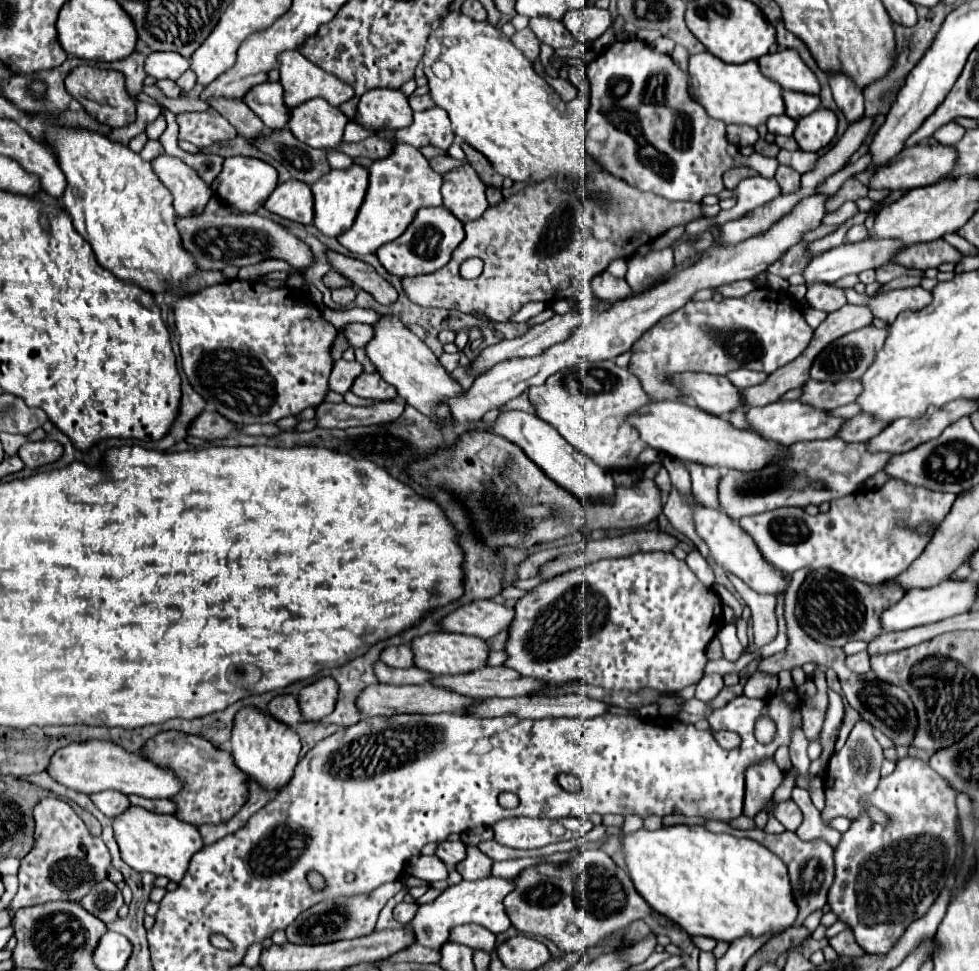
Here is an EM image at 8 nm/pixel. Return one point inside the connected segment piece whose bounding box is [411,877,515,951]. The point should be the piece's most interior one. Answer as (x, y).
(481, 902)

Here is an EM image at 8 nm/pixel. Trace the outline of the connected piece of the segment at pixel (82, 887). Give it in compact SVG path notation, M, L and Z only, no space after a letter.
M57 797L41 799L33 817L37 823L35 829L35 849L21 859L19 867L19 891L13 901L7 905L9 917L15 917L17 909L47 903L47 901L81 901L91 885L107 879L107 869L111 867L109 851L101 837L93 837L85 823L75 815L75 811Z

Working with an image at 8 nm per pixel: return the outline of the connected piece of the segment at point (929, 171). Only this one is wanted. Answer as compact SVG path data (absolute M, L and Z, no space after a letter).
M933 143L933 145L913 145L913 147L905 147L891 163L879 167L871 179L869 189L891 189L891 191L911 191L915 187L925 187L925 185L933 185L939 179L945 179L951 169L957 165L957 151L953 145L941 145L941 143Z

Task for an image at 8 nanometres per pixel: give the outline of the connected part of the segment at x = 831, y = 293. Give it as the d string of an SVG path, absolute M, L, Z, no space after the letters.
M813 281L807 285L807 301L815 309L823 309L827 313L841 309L847 299L845 299L845 289L835 287L831 283L819 283Z

